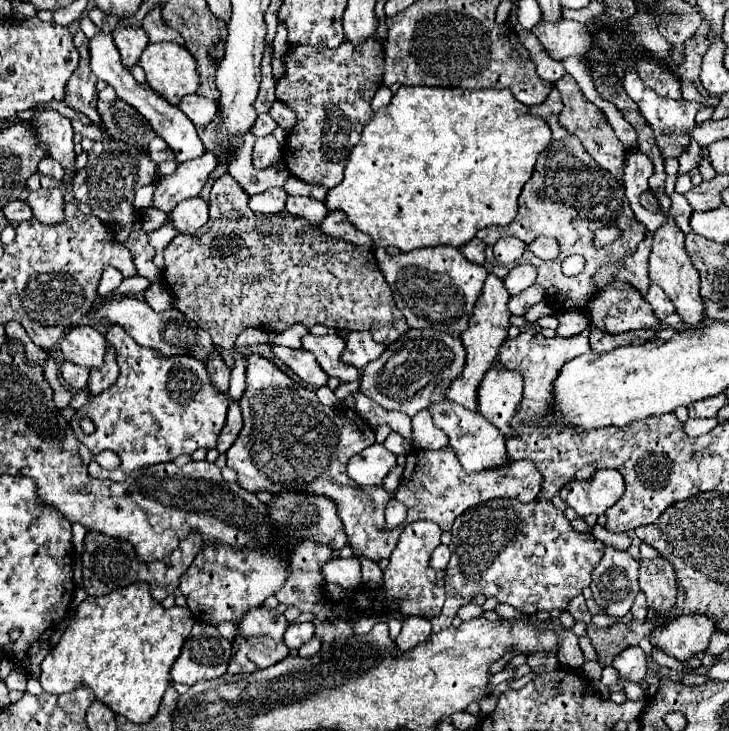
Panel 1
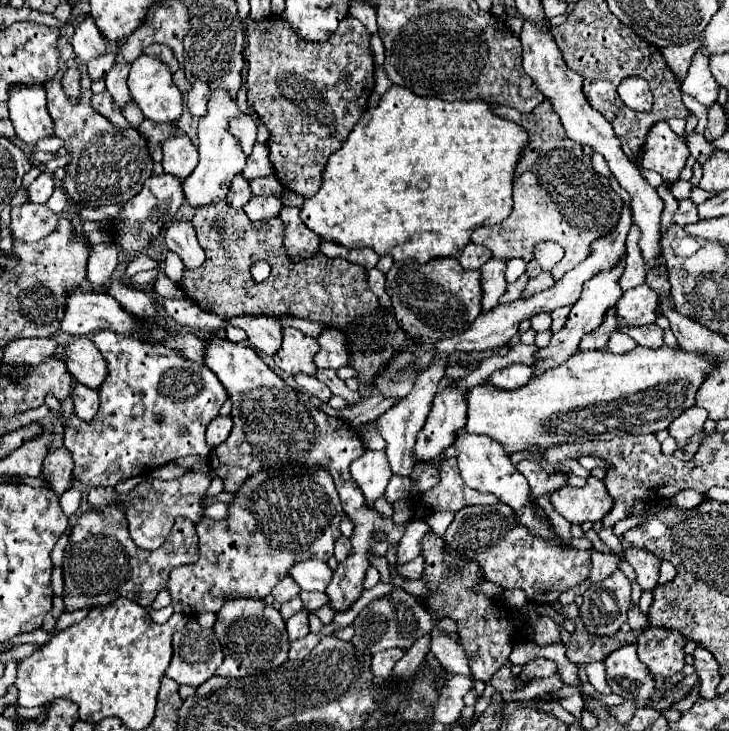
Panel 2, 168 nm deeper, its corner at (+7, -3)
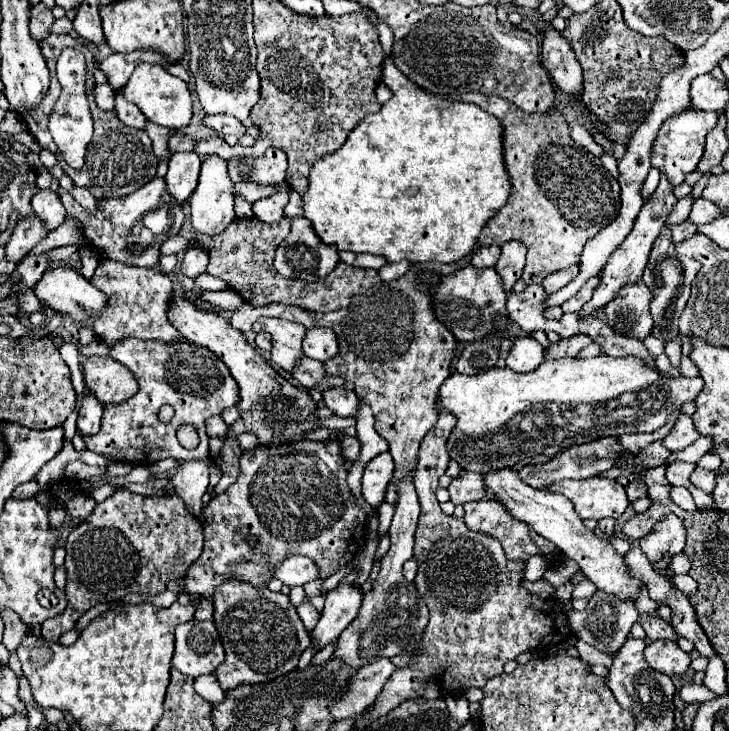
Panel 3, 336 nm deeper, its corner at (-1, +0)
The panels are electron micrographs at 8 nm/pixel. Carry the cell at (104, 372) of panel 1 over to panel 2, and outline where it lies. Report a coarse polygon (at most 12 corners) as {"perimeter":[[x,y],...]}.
{"perimeter":[[74,389],[74,415],[92,421],[98,413],[98,391]]}

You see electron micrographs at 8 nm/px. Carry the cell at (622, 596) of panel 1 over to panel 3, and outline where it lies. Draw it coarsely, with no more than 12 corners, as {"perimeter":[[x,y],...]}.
{"perimeter":[[594,592],[568,616],[574,636],[600,652],[618,652],[638,610]]}

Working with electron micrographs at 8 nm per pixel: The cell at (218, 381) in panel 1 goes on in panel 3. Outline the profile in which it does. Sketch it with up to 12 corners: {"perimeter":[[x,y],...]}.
{"perimeter":[[102,260],[108,294],[94,320],[104,344],[184,340],[168,320],[166,274]]}

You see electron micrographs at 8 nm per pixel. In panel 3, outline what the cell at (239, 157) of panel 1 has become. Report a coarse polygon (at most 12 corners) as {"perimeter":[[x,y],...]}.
{"perimeter":[[236,196],[236,216],[252,218],[252,204]]}

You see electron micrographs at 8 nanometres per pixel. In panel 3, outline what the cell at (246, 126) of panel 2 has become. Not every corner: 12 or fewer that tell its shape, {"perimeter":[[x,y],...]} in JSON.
{"perimeter":[[226,114],[206,116],[204,124],[220,134],[244,136],[246,126]]}

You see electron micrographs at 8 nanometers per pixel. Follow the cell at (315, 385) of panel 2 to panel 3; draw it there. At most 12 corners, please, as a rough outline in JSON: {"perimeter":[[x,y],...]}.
{"perimeter":[[344,386],[322,390],[336,416],[356,416],[358,396]]}

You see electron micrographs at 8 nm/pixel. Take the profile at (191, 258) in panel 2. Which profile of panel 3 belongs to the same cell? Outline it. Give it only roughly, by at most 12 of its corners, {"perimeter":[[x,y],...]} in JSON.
{"perimeter":[[188,248],[182,258],[182,274],[196,278],[206,272],[208,254]]}

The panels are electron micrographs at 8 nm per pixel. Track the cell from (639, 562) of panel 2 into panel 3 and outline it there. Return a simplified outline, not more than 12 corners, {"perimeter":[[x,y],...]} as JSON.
{"perimeter":[[670,514],[638,544],[654,564],[680,554],[682,520]]}

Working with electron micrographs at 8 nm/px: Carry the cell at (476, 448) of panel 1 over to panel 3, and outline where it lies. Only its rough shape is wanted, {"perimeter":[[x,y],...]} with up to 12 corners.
{"perimeter":[[514,468],[484,486],[516,520],[554,542],[598,590],[636,598],[642,582],[566,496]]}

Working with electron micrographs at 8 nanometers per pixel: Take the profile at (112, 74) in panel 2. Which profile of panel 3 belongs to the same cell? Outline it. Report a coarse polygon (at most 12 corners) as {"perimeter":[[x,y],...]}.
{"perimeter":[[116,90],[116,114],[126,126],[144,128],[146,116]]}

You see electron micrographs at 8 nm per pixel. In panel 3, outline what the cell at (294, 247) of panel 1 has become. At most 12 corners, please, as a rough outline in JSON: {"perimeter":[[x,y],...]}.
{"perimeter":[[236,218],[208,248],[208,274],[254,306],[346,308],[378,270],[338,262],[316,282],[284,278],[272,256],[290,220]]}

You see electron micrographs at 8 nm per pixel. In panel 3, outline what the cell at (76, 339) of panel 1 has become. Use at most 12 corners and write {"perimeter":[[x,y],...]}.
{"perimeter":[[110,356],[82,364],[84,382],[104,404],[124,402],[138,382]]}

